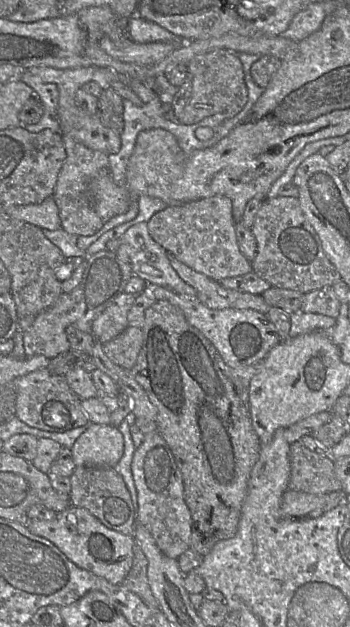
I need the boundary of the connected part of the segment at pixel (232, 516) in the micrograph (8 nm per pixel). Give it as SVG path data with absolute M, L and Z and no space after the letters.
M156 300L145 311L142 331L143 344L129 373L157 409L157 431L169 446L182 475L184 500L192 519L190 548L205 556L217 542L233 538L238 531L248 480L260 452L259 438L250 416L249 384L261 371L263 361L240 367L228 366L215 346L187 322L178 307L166 300Z

